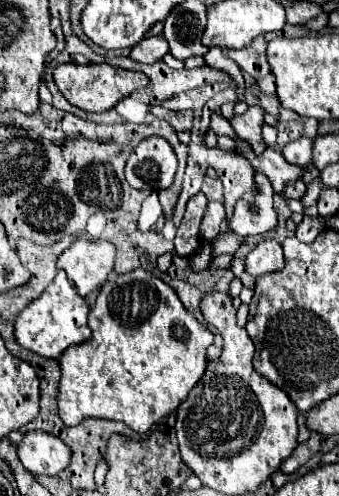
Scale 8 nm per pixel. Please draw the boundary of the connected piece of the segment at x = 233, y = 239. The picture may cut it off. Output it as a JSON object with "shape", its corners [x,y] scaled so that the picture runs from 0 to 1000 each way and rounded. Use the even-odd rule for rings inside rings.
{"shape":[[[652,468],[634,482],[619,486],[628,502],[628,516],[637,518],[661,510],[687,514],[720,484],[723,478],[708,474],[681,468]]]}

